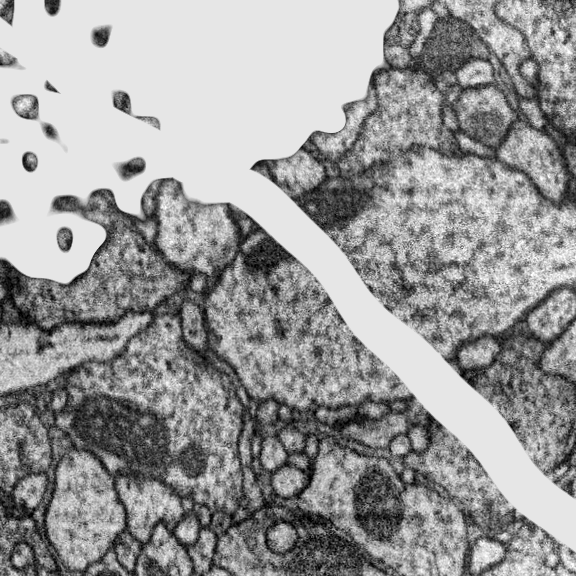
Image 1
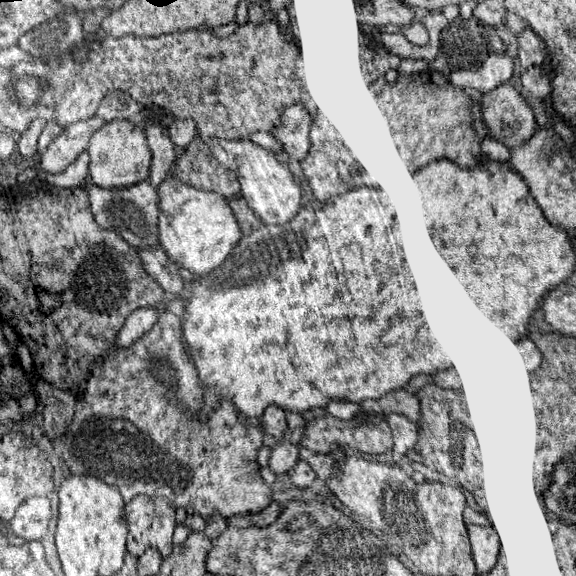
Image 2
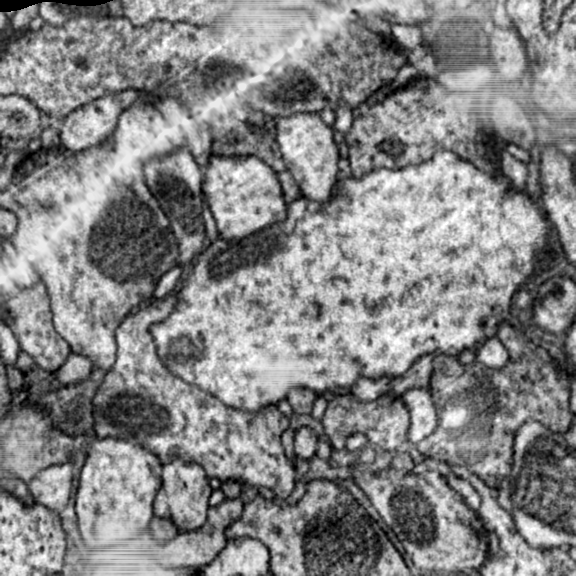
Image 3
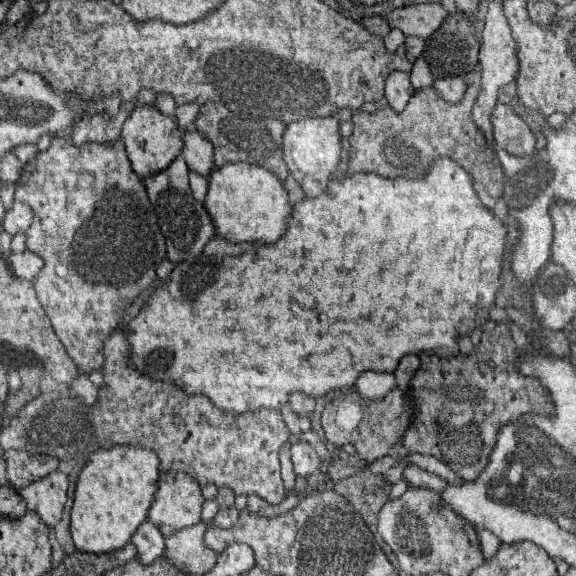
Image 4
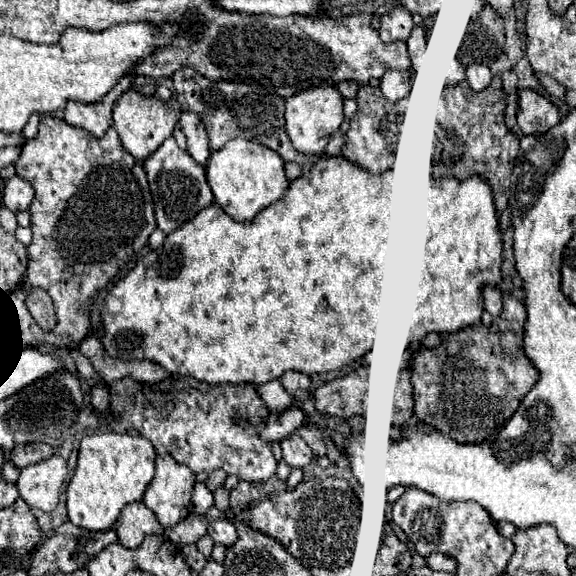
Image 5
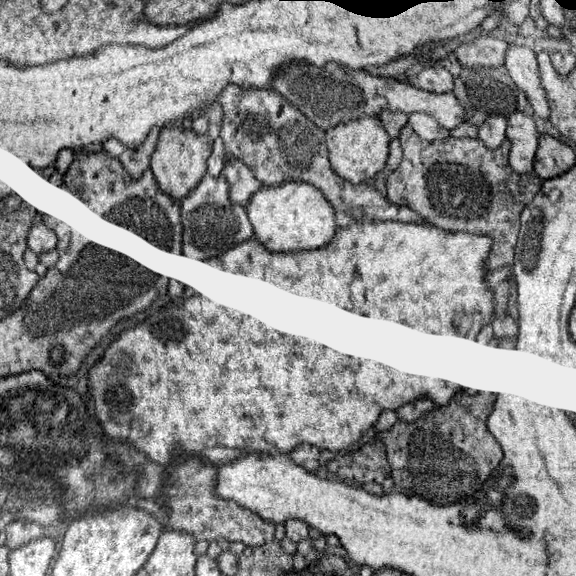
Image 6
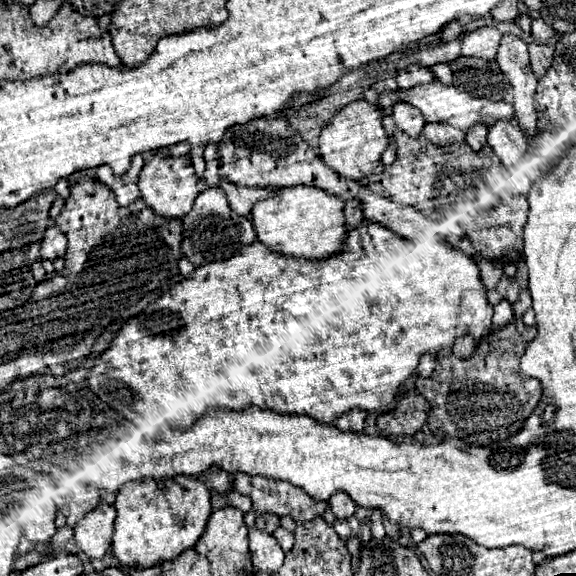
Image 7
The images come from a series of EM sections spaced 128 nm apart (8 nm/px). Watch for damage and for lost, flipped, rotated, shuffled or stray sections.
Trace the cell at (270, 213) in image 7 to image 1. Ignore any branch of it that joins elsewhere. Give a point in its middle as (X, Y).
(196, 234)

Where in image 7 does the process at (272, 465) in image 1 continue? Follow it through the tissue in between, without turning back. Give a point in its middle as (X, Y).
(342, 507)

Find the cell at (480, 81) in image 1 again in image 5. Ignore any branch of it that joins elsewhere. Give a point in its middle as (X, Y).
(479, 77)

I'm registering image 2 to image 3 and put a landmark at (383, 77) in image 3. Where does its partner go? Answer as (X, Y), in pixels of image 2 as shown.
(389, 81)

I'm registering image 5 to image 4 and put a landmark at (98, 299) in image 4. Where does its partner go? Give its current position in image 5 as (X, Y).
(92, 277)

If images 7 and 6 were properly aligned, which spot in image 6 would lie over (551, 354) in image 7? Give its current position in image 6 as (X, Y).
(515, 411)

